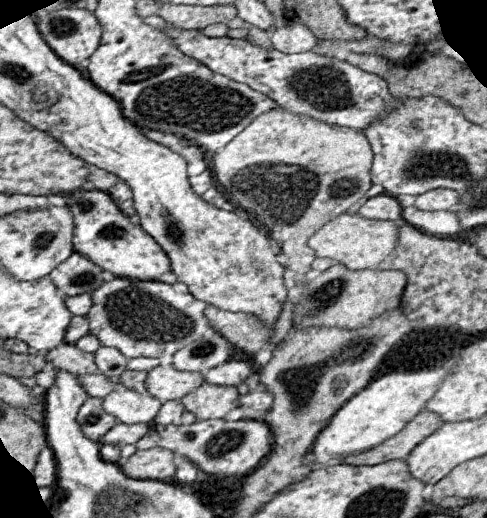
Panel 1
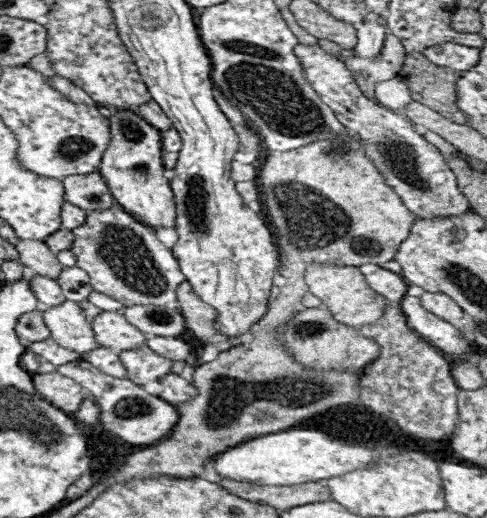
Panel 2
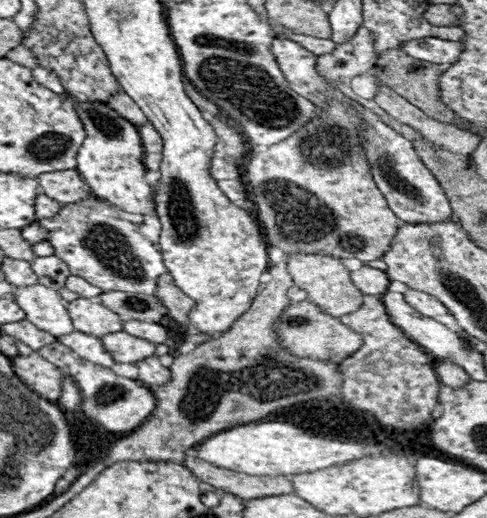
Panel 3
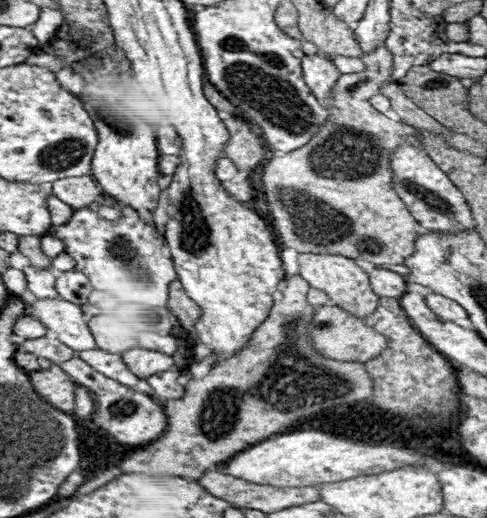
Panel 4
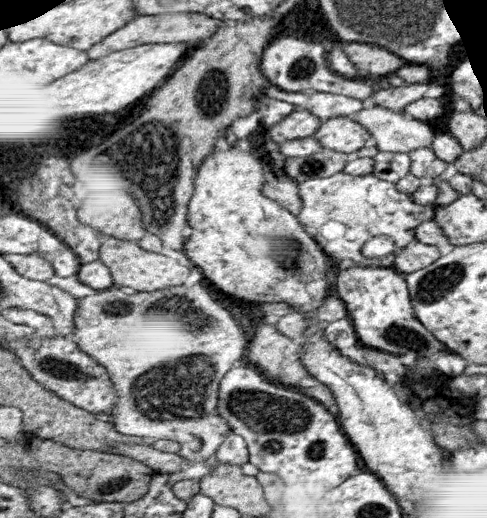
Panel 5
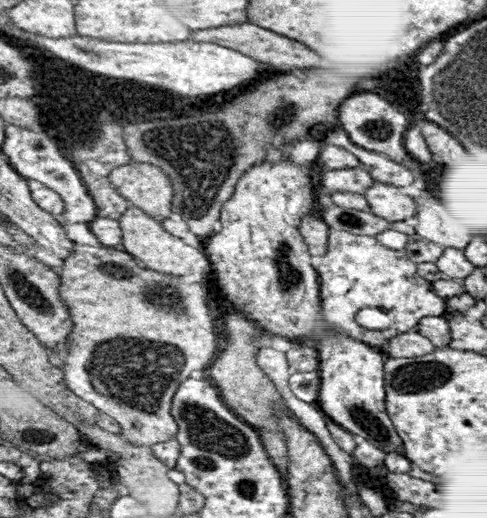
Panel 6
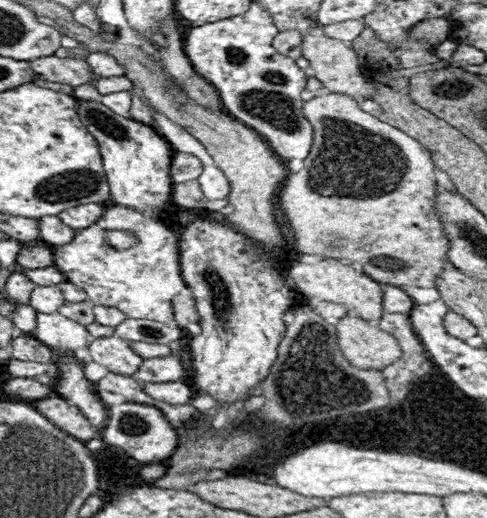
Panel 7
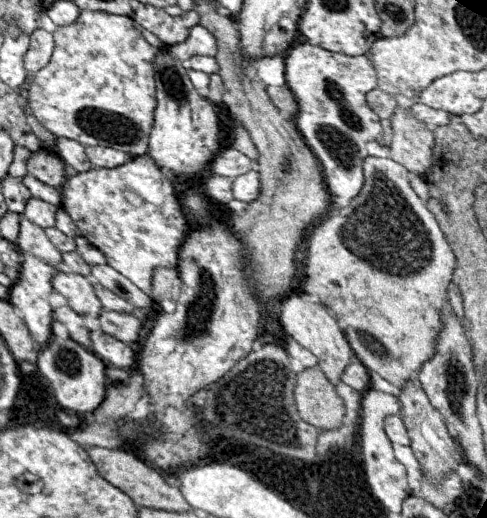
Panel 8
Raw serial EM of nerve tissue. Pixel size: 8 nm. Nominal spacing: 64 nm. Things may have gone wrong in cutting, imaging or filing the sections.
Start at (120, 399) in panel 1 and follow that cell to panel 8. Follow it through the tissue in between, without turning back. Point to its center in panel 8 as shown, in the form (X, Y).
(32, 242)

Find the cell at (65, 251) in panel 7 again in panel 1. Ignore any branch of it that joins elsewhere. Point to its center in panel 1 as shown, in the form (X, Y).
(148, 319)

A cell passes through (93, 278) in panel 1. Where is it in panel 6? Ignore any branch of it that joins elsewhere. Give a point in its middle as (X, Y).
(406, 344)

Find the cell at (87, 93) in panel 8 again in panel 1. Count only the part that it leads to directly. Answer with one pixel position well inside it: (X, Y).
(28, 245)

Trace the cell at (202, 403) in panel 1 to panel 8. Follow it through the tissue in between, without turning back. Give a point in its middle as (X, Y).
(124, 327)

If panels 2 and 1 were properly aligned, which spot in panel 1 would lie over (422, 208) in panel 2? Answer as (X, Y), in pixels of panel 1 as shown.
(374, 127)

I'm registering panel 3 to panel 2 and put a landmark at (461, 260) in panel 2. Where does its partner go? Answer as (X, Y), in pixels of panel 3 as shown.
(442, 256)

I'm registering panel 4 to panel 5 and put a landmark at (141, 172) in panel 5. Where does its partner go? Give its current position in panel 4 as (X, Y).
(304, 365)

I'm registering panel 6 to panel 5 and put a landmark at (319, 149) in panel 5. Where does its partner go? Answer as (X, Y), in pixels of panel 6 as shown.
(359, 206)

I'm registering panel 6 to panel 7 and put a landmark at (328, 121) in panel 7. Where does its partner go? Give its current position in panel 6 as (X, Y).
(159, 415)

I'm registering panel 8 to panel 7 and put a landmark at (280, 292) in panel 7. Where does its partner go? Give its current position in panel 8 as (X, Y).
(264, 316)

